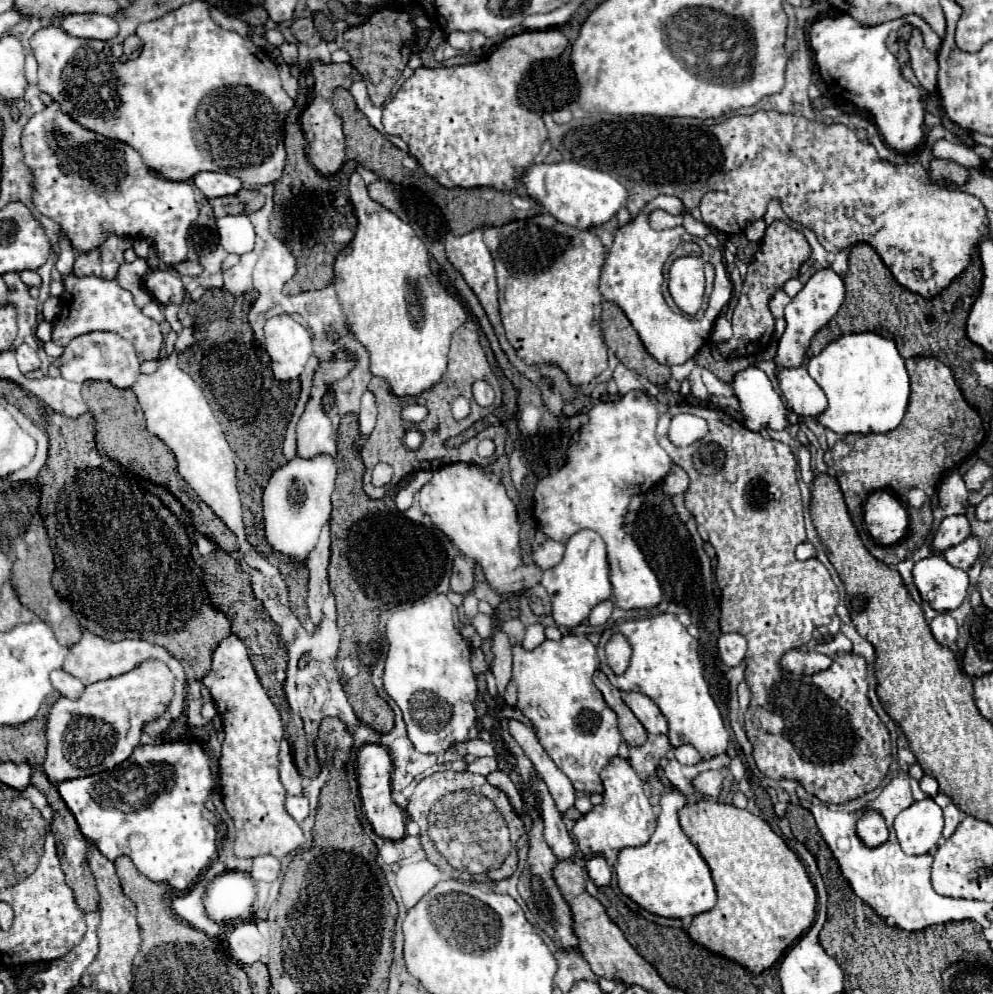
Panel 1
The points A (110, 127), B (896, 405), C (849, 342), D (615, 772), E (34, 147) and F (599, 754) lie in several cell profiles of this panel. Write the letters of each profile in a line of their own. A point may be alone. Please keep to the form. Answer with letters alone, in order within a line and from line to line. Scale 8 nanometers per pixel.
A
B C
D
E
F

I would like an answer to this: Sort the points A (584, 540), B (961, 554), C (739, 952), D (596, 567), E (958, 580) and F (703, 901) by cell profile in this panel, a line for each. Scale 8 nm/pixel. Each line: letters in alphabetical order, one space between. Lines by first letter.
A D
B
C
E
F

